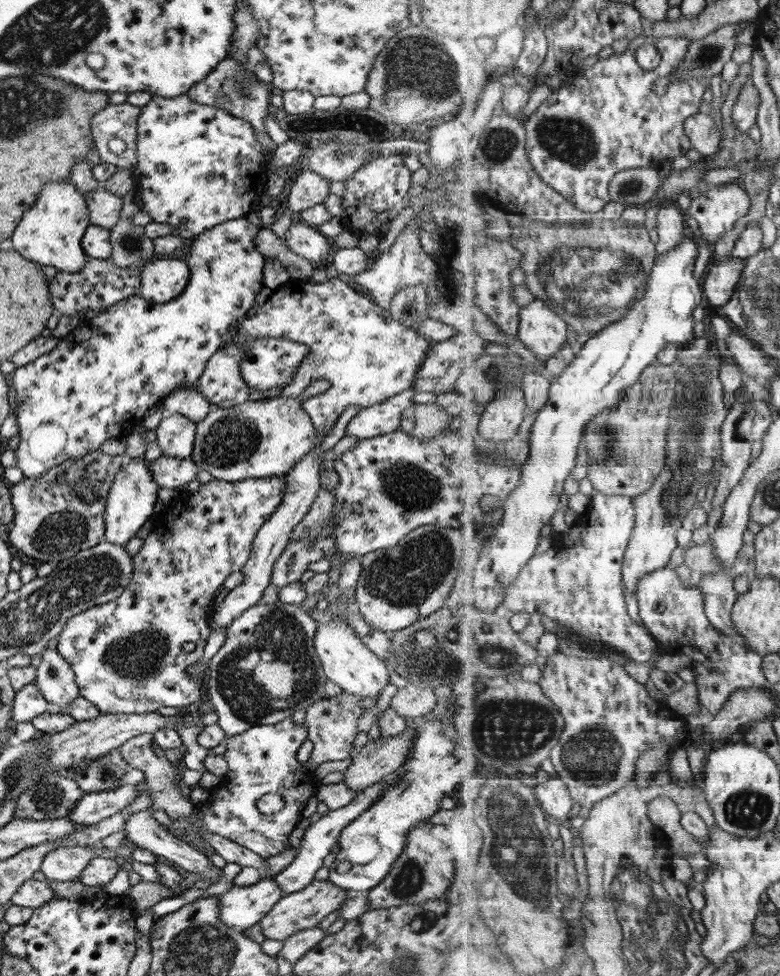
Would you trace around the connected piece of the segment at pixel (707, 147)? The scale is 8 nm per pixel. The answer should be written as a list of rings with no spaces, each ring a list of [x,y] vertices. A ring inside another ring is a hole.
[[[697,113],[690,116],[684,124],[687,136],[690,136],[692,148],[698,151],[704,159],[715,156],[721,141],[721,131],[708,114]]]

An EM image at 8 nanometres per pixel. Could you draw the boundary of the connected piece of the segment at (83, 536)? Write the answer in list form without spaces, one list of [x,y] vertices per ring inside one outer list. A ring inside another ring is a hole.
[[[97,448],[85,452],[78,459],[67,459],[61,464],[56,464],[36,479],[23,477],[23,480],[13,483],[9,488],[9,494],[14,515],[10,527],[4,530],[5,541],[30,559],[55,564],[103,541],[105,498],[114,474],[124,460],[123,455],[111,456]]]

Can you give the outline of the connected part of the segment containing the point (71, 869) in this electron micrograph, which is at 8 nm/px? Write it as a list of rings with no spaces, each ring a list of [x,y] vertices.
[[[60,846],[45,854],[39,870],[47,881],[75,881],[93,857],[109,858],[114,857],[116,853],[117,851],[103,849],[103,847]]]

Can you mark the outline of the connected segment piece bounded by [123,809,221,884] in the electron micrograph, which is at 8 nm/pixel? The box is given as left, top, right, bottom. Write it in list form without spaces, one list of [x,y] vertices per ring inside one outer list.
[[[150,809],[145,810],[144,814],[141,812],[137,814],[131,813],[127,817],[127,820],[125,820],[123,831],[125,831],[124,844],[131,842],[131,844],[138,846],[138,848],[144,848],[156,856],[164,856],[169,862],[177,864],[177,866],[180,866],[186,872],[200,874],[201,879],[209,880],[211,884],[215,884],[221,875],[221,868],[212,865],[205,855],[202,855],[199,851],[195,851],[193,847],[189,847],[189,845],[176,836],[171,836],[166,828],[158,824],[157,820],[151,815]]]

